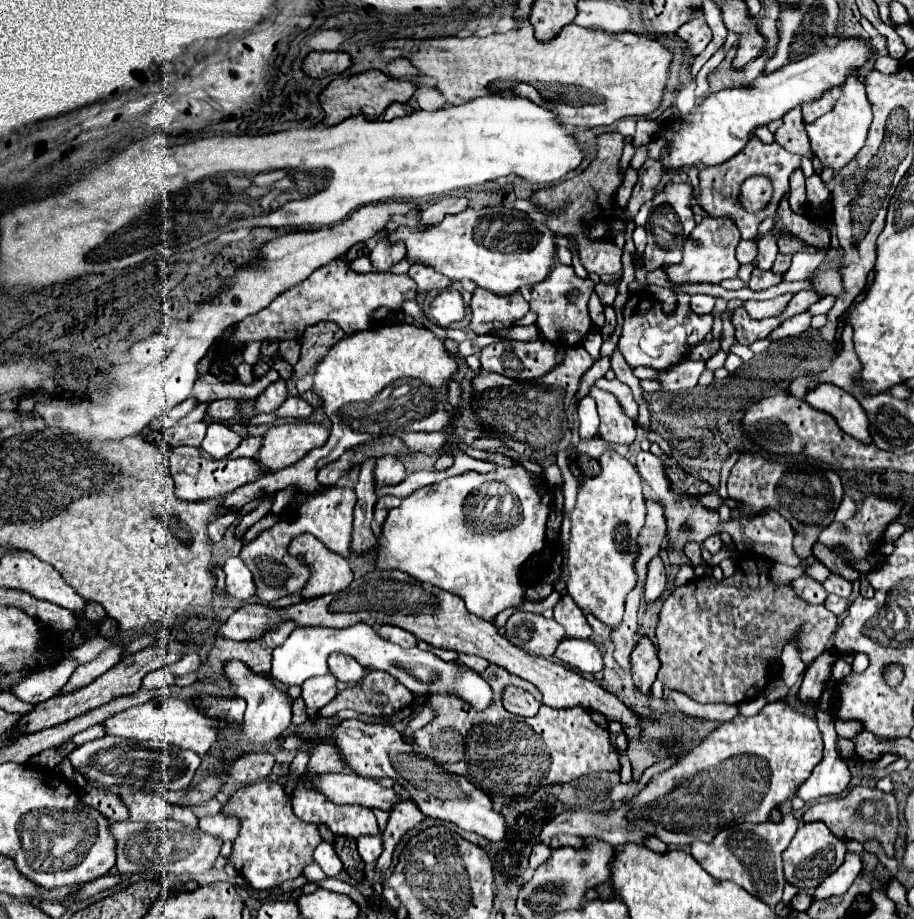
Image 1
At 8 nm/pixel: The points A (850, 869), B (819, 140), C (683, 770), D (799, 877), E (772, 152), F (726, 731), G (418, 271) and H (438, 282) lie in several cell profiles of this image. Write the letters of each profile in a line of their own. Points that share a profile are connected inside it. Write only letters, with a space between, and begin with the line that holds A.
A
B
C F
D
E
G H

